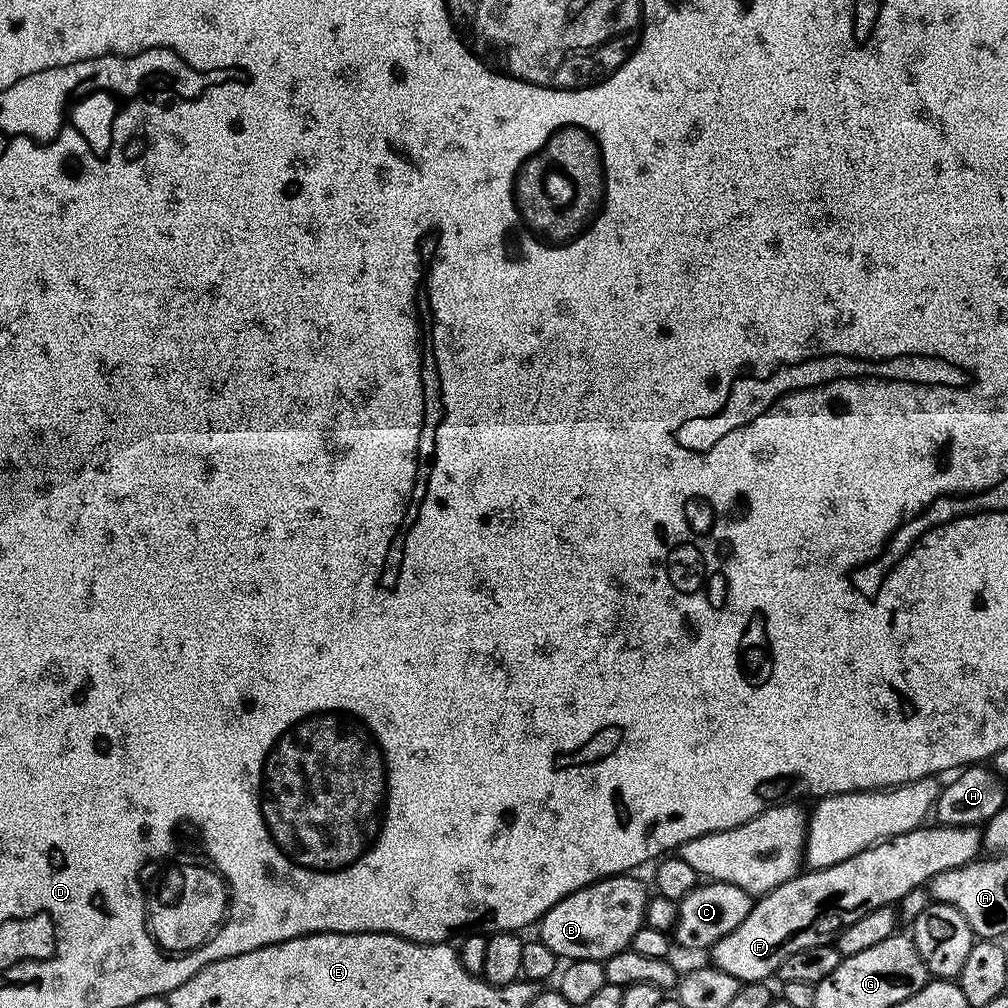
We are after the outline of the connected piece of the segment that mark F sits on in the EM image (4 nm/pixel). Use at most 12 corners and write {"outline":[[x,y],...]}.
{"outline":[[979,827],[891,836],[764,893],[712,945],[746,984],[981,855]]}

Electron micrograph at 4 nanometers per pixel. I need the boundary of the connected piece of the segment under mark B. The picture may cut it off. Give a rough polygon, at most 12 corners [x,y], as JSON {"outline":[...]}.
{"outline":[[605,876],[562,898],[538,938],[565,961],[606,961],[645,927],[650,892]]}

